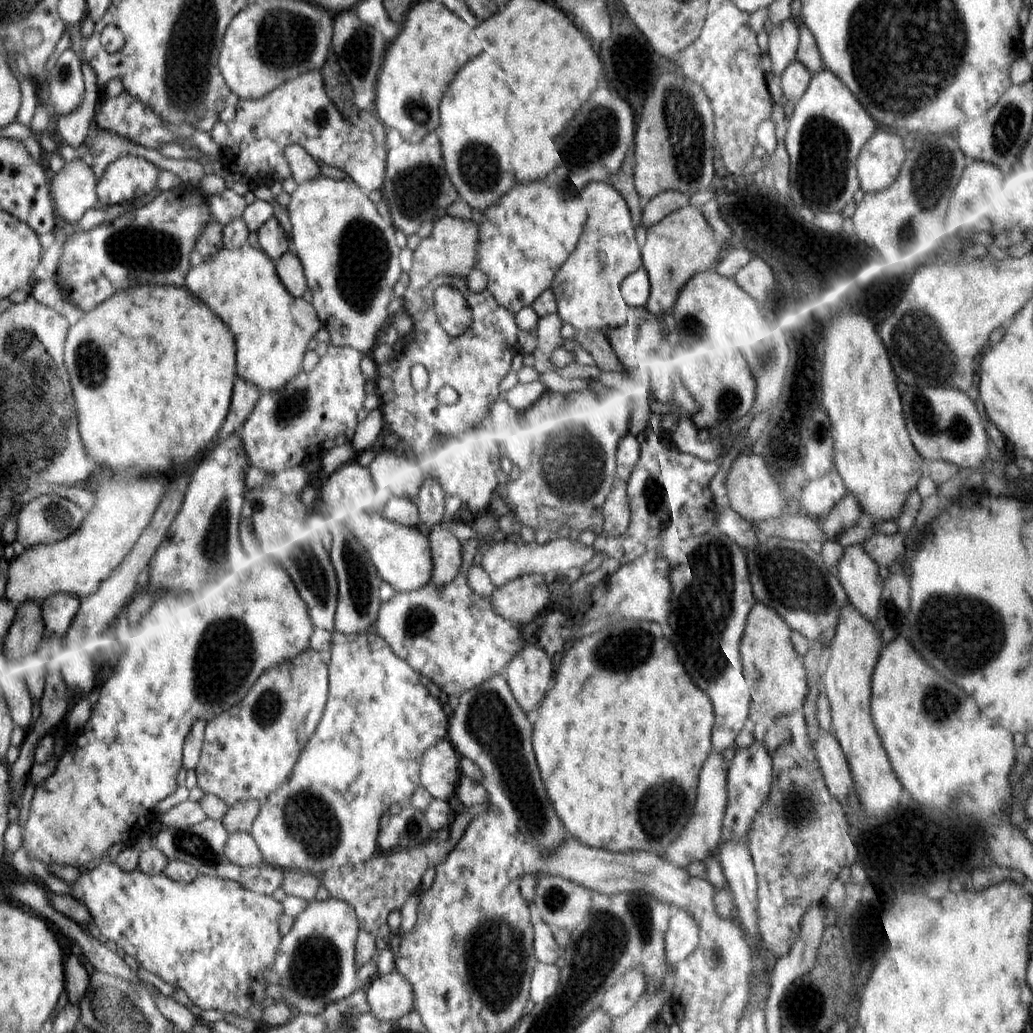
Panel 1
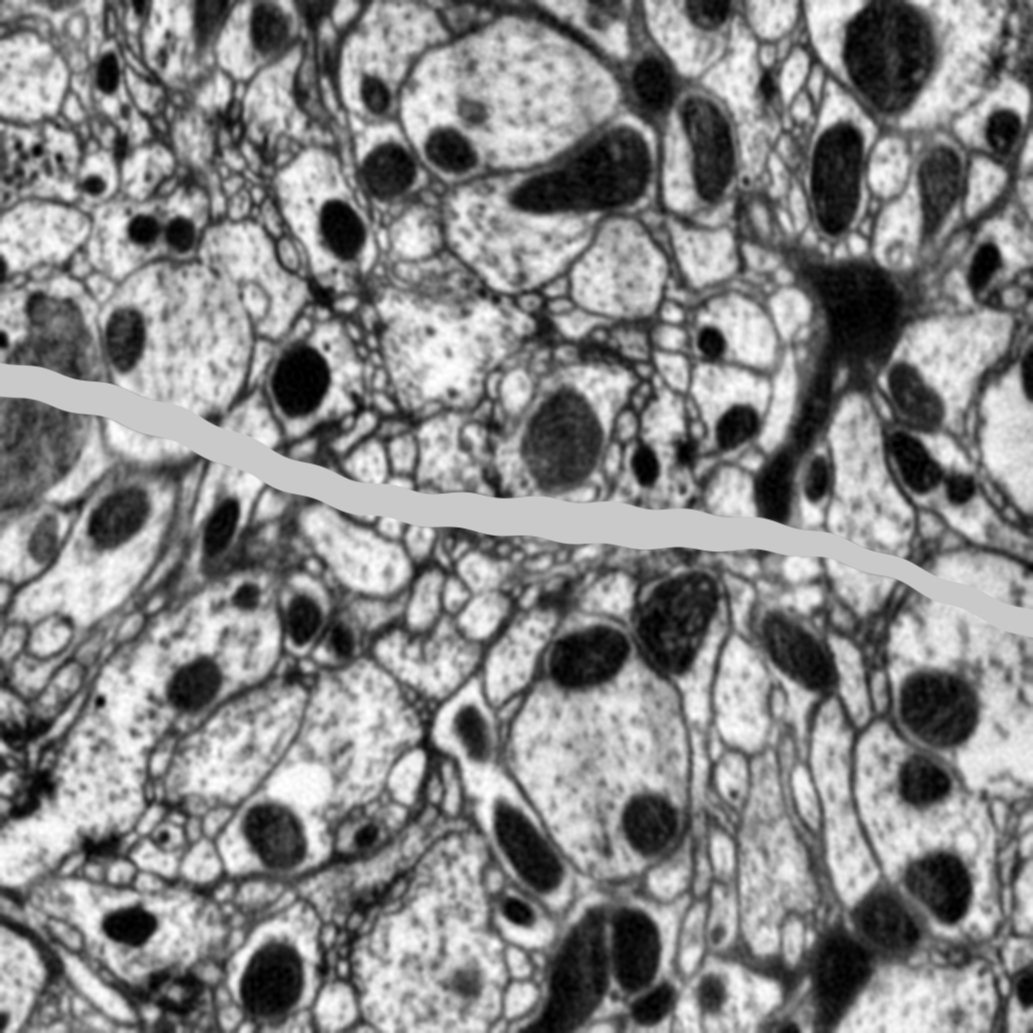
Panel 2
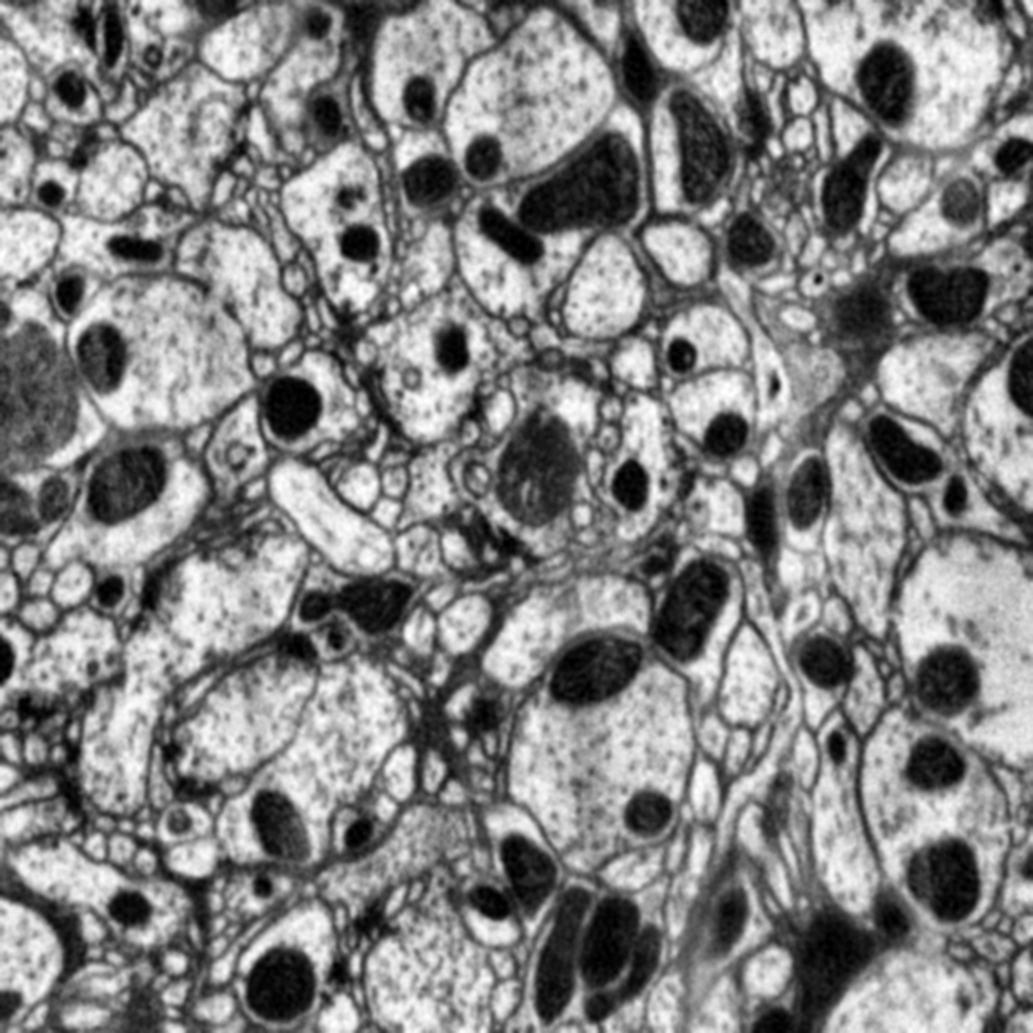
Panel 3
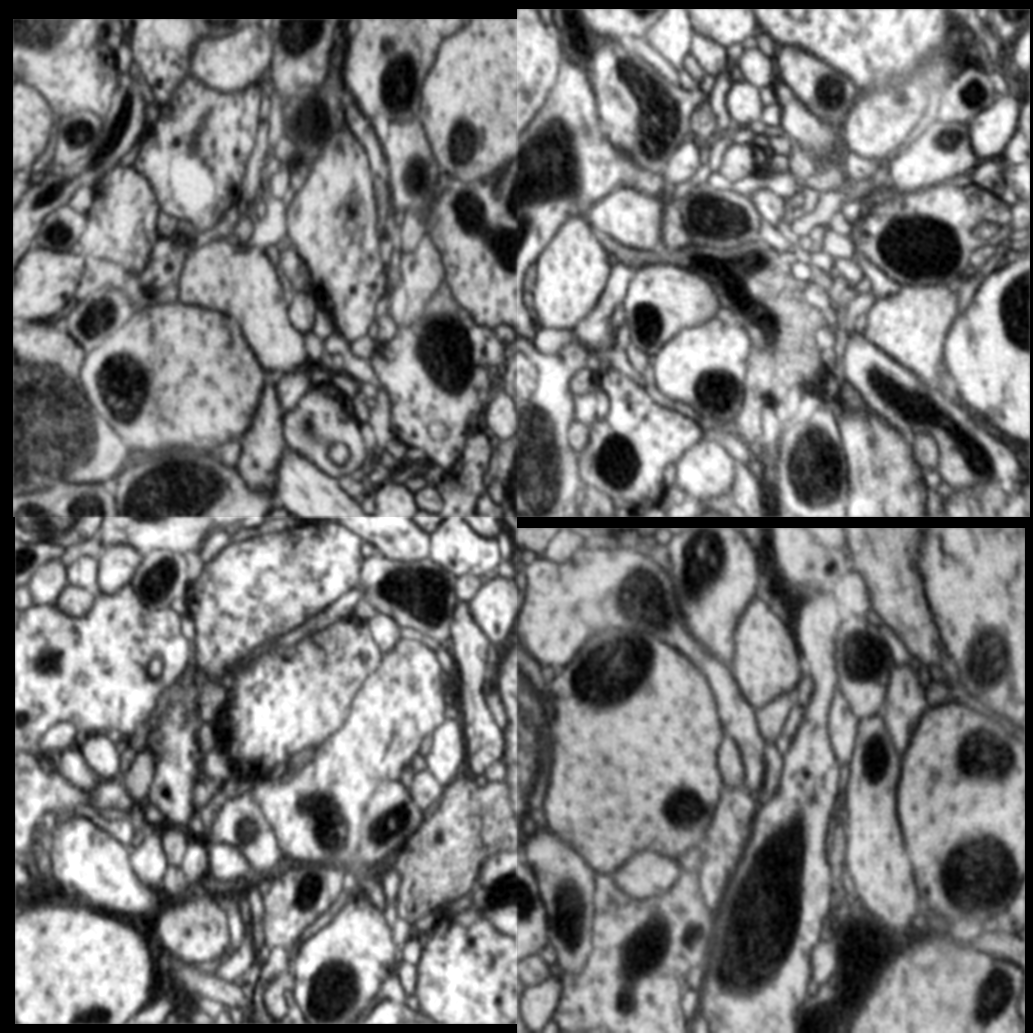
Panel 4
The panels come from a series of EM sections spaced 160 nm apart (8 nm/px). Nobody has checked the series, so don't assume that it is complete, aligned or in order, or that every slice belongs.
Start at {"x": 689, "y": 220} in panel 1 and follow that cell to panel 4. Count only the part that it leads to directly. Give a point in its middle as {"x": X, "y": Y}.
{"x": 634, "y": 219}

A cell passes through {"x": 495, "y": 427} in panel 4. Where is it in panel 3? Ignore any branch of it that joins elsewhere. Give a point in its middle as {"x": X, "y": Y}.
{"x": 500, "y": 408}

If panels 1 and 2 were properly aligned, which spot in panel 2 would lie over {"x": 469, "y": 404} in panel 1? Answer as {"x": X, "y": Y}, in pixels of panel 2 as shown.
{"x": 481, "y": 380}

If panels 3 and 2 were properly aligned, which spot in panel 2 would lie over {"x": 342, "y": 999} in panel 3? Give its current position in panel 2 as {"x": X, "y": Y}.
{"x": 325, "y": 991}

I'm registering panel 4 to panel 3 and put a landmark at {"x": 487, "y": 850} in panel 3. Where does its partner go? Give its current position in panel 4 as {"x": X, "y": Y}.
{"x": 519, "y": 856}

